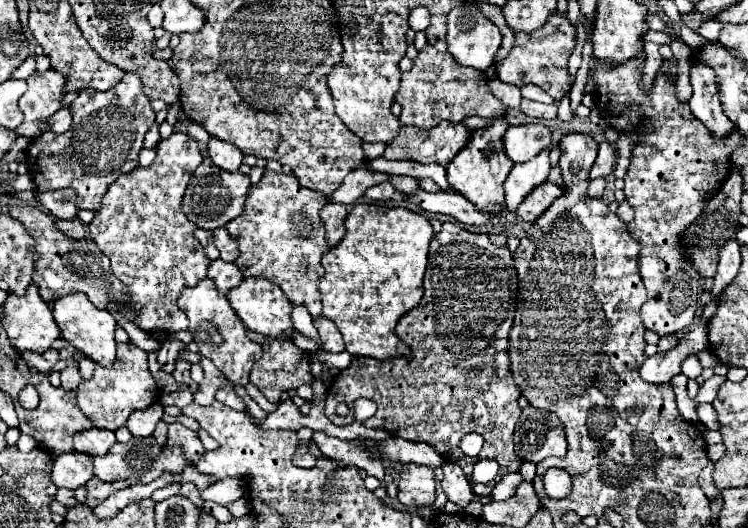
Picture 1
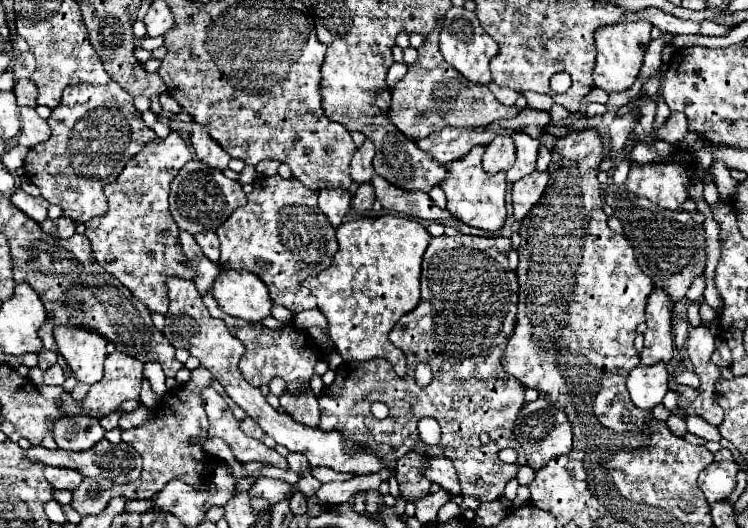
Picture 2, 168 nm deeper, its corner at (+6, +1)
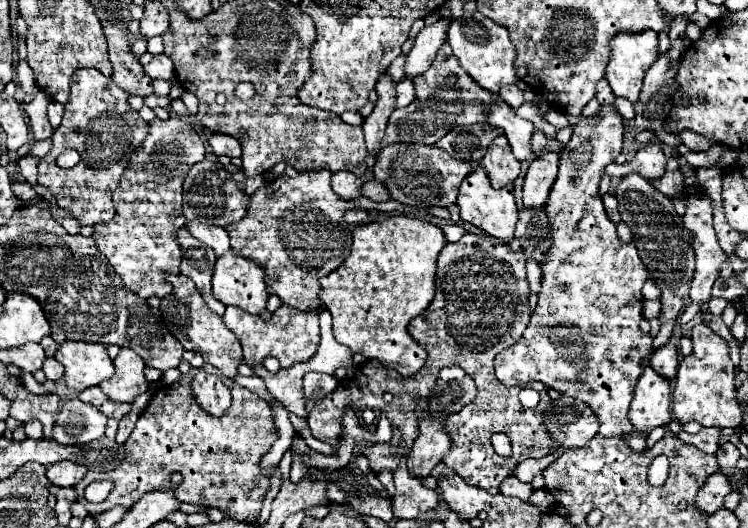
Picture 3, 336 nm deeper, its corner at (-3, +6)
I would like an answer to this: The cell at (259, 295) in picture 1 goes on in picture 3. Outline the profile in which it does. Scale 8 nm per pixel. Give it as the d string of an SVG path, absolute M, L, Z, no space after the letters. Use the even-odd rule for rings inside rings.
M223 254L213 270L213 296L227 306L259 314L269 300L263 268L239 254Z

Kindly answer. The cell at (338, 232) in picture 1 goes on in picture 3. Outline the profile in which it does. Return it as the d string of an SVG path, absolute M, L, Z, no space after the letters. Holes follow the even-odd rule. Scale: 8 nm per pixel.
M339 172L331 176L331 186L335 190L335 194L343 200L355 200L361 198L361 178L357 178L355 174L347 174L347 172Z

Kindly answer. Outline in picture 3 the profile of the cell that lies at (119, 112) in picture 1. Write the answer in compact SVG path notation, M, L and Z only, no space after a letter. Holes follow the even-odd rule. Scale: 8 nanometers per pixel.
M95 68L75 70L71 76L71 98L65 104L65 114L55 128L51 140L53 146L45 158L39 160L39 184L47 186L59 208L73 214L81 226L107 222L115 216L113 192L129 164L129 154L149 134L149 124L129 106L129 94L119 90L115 82ZM73 148L79 152L81 162L73 168L59 168L57 156Z

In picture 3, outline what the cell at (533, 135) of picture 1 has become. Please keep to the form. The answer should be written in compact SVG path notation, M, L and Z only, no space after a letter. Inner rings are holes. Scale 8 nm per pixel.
M497 136L491 142L487 154L481 158L481 166L485 168L493 188L503 188L507 182L513 182L521 170L521 164L513 156L505 136Z

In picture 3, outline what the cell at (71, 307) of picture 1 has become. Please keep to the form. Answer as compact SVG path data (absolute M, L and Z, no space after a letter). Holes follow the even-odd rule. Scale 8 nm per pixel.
M63 342L55 358L65 366L67 386L81 392L97 386L113 374L113 360L103 344L95 342Z

